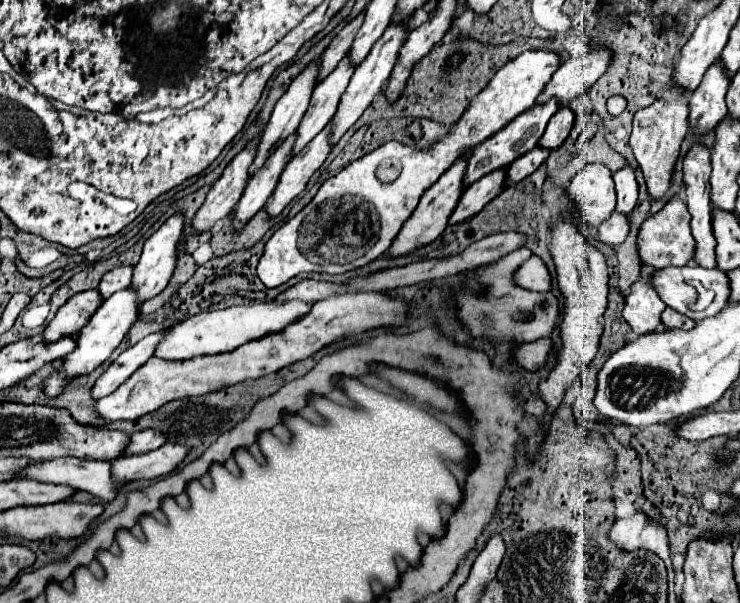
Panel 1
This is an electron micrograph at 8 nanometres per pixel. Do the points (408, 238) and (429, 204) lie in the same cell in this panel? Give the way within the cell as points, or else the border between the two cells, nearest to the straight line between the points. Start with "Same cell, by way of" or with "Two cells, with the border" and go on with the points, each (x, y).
Same cell, by way of (419, 221)

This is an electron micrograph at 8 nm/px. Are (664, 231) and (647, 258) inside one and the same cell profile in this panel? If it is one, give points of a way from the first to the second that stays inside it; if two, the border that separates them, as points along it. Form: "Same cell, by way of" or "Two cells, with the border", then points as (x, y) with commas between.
Same cell, by way of (647, 237)

